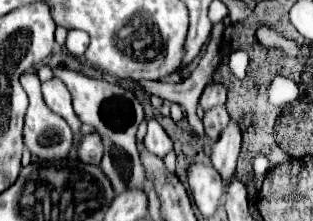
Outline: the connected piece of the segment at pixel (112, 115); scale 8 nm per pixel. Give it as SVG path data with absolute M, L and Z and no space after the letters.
M55 66L53 74L59 80L63 80L67 90L71 92L73 110L79 116L79 120L93 126L95 132L101 136L105 154L103 154L103 160L99 166L109 176L115 192L121 194L127 188L143 188L145 172L143 172L143 166L139 160L139 152L135 148L135 132L143 120L143 108L137 102L137 98L133 96L133 92L125 90L117 84L111 84L107 80L89 78L67 66Z

